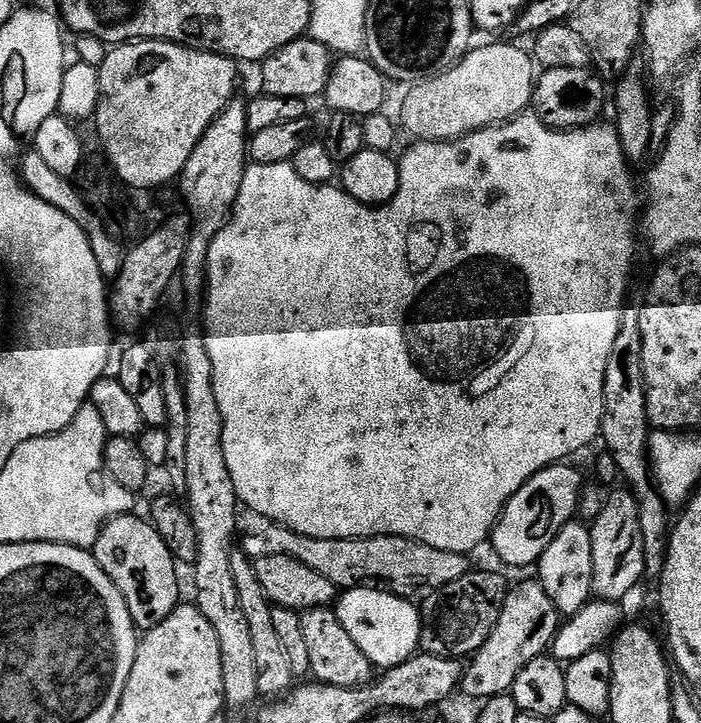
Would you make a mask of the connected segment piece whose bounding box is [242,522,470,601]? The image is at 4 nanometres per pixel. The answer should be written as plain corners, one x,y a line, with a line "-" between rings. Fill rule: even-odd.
271,522
256,528
244,536
242,551
252,561
258,558
285,556
294,558
310,570
318,570
322,578
330,578
337,590
349,588
373,588
415,601
432,592
458,582
470,570
469,557
463,552
438,550
417,540
401,536
363,536
362,538
310,538
298,534
281,524
-
417,596
417,597
416,597

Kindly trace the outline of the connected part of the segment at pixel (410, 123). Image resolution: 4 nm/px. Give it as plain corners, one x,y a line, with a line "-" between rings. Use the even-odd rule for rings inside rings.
484,44
473,47
452,68
432,76
429,80
421,80
409,87
400,104
399,123
421,140
457,140
459,136
468,136
483,128
491,128
504,124
515,116
527,113
532,103
532,92
536,88
538,68
533,57
524,48
516,44

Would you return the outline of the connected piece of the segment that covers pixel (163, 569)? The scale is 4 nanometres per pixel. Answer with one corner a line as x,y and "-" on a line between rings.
129,514
127,516
116,516
109,520
100,530
100,537
96,539
94,555
98,566
106,570
110,582
118,586
126,606
130,610
130,618
136,624
137,629
147,630
158,626
158,622
166,622
170,614
181,603
180,580
176,577
177,560
172,557
170,550
166,550
166,542
158,538
158,530
143,515

